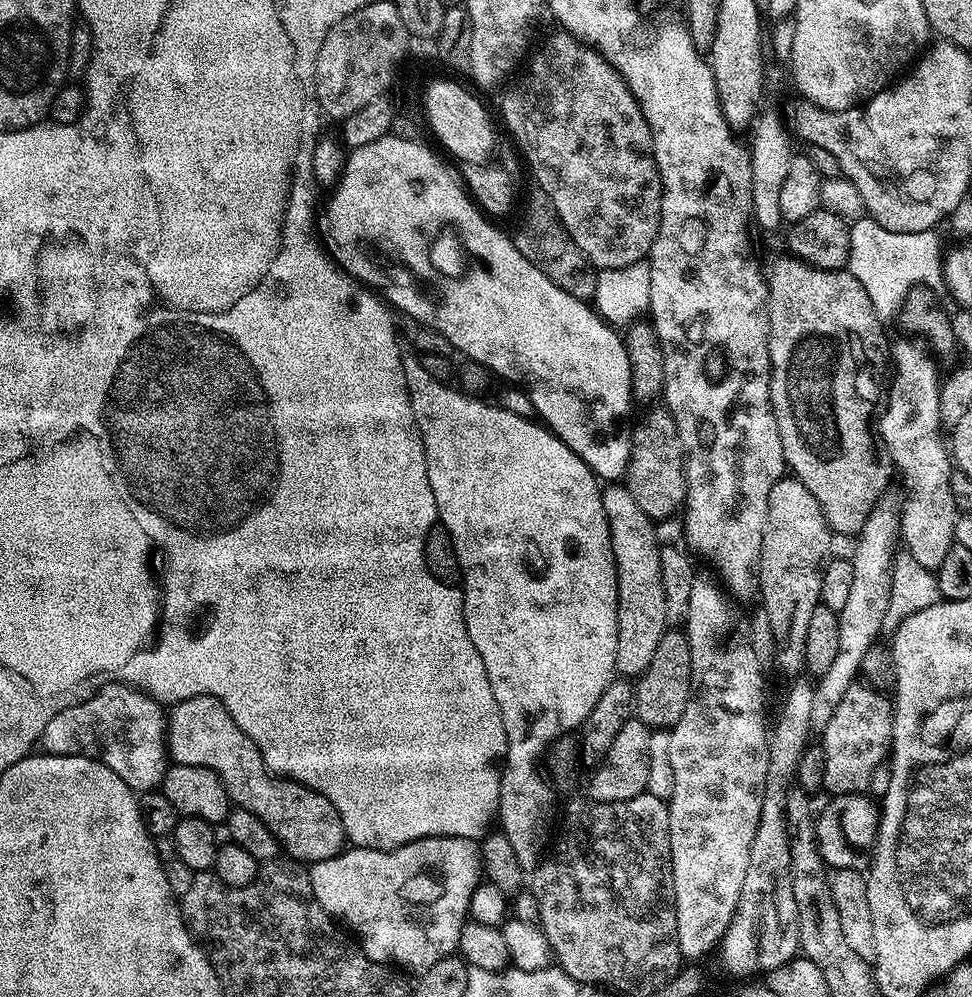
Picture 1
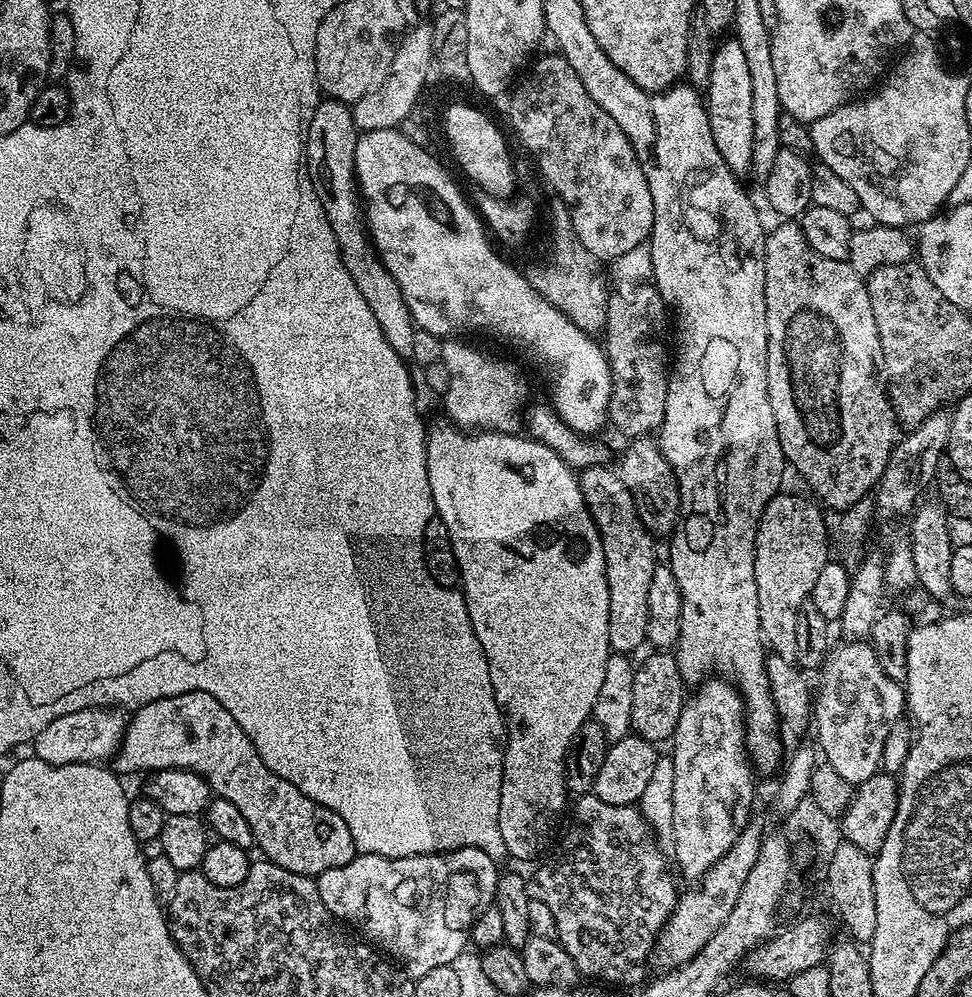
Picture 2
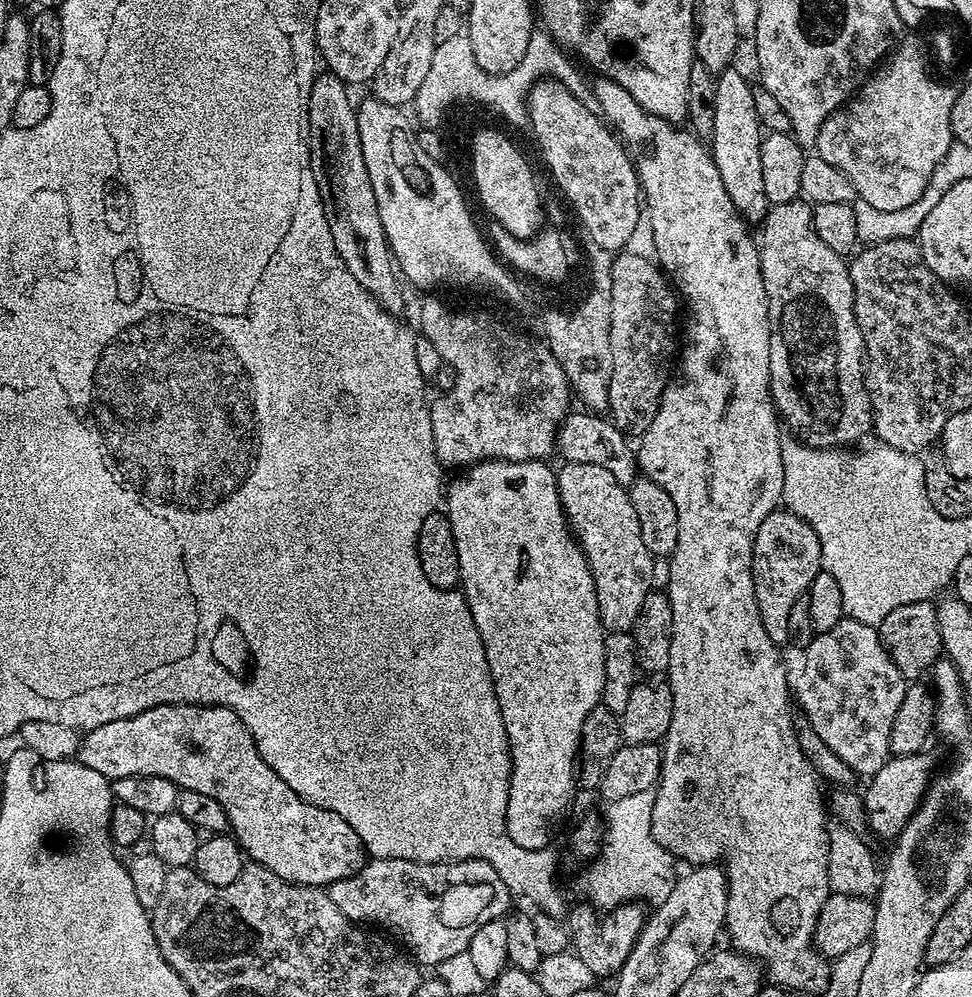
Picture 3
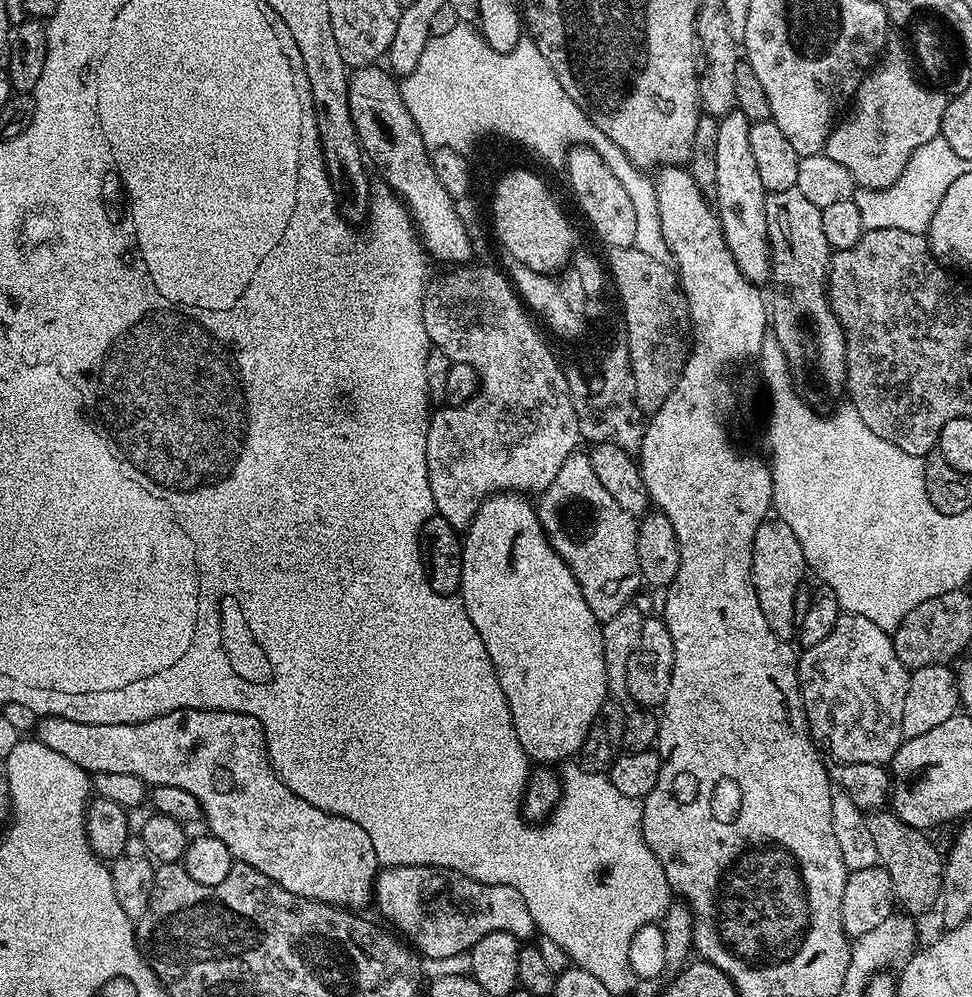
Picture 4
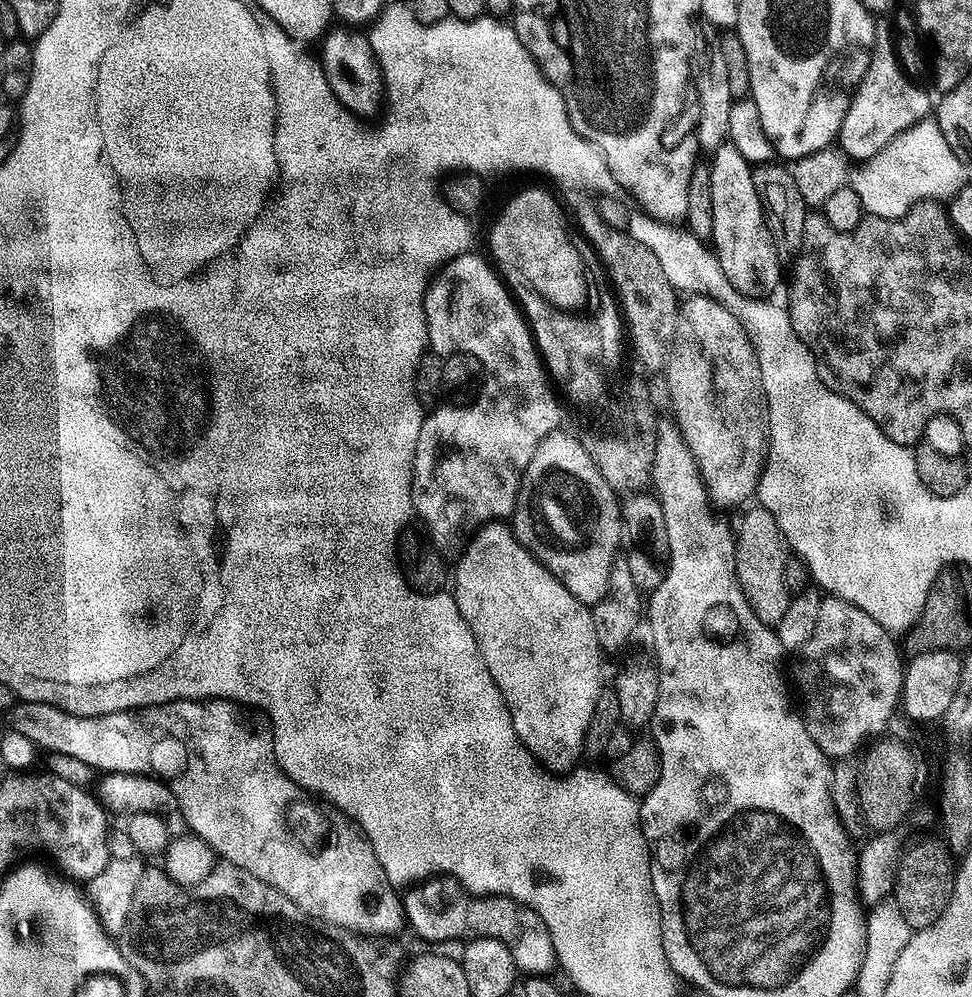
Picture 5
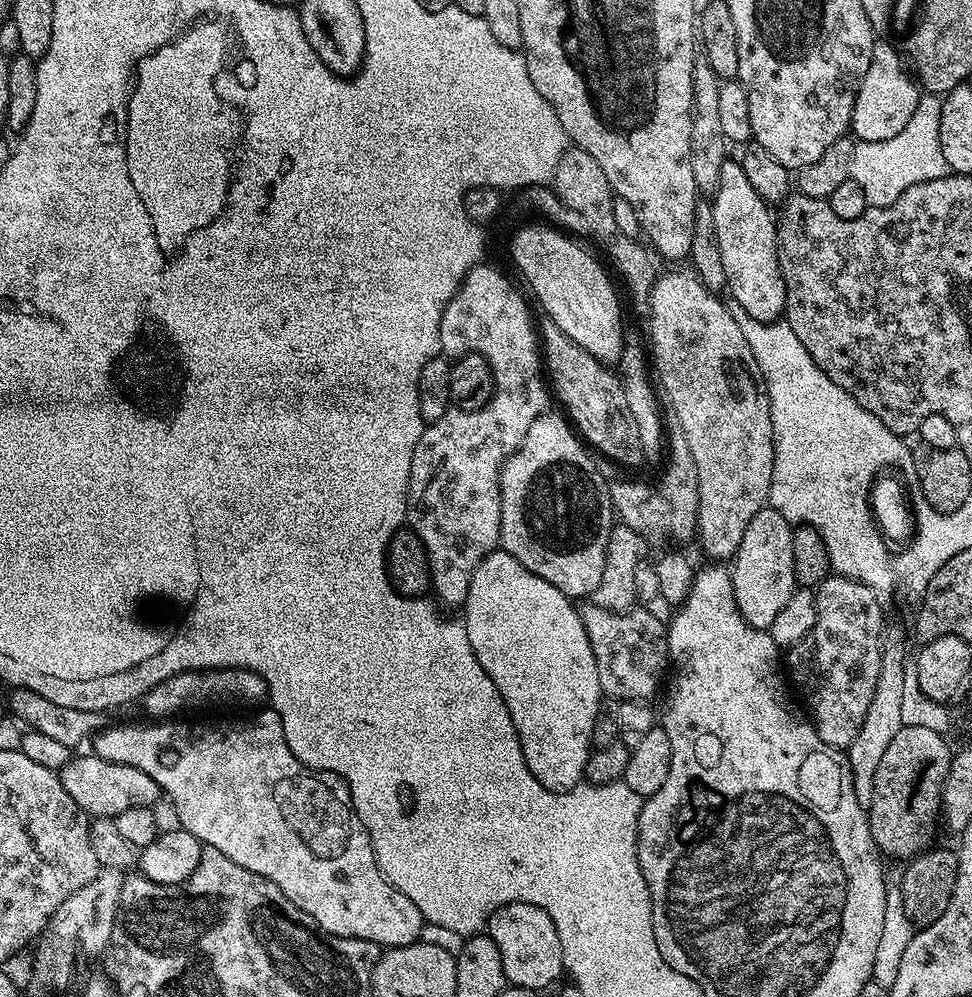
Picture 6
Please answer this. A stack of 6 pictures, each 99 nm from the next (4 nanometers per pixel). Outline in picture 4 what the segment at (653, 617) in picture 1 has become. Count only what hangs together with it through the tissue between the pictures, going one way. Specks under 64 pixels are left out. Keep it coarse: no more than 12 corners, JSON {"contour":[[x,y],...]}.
{"contour":[[589,457],[560,467],[598,512],[594,540],[562,540],[566,562],[603,622],[642,577],[637,521],[602,486]]}

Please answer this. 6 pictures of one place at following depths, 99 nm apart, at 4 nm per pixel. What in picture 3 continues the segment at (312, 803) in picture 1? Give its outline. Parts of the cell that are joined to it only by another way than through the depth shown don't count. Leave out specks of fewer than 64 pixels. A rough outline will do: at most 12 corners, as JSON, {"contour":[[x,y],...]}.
{"contour":[[165,702],[80,736],[109,782],[222,802],[253,864],[311,888],[364,843],[258,754],[232,708]]}

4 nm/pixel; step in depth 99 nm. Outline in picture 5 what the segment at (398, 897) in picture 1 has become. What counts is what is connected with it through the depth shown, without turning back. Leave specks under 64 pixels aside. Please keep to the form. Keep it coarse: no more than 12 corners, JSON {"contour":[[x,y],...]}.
{"contour":[[441,874],[405,891],[424,940],[494,938],[517,969],[557,967],[540,915],[509,896],[462,894]]}

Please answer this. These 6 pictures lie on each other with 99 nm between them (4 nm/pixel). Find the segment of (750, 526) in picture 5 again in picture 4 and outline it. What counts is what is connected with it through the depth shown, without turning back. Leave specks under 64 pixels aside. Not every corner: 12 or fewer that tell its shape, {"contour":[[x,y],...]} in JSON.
{"contour":[[764,519],[753,534],[752,585],[785,642],[806,573],[794,530]]}

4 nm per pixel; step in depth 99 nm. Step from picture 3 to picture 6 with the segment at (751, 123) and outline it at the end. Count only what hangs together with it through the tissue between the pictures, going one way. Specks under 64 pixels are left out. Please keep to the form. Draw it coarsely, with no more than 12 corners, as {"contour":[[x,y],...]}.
{"contour":[[739,159],[711,206],[731,299],[759,324],[784,315],[776,220]]}

